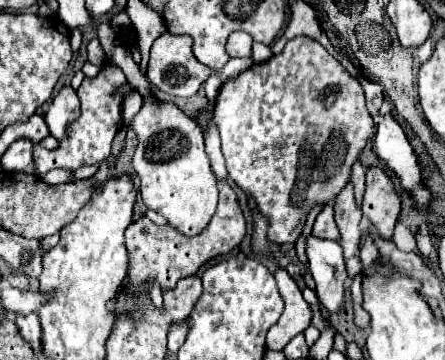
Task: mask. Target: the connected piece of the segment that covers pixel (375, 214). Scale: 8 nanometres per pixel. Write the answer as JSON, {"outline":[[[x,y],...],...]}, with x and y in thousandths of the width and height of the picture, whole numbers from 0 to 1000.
{"outline":[[[852,464],[825,469],[825,525],[816,547],[816,597],[829,608],[843,647],[879,664],[883,631],[897,603],[901,558],[883,525],[879,497]]]}

